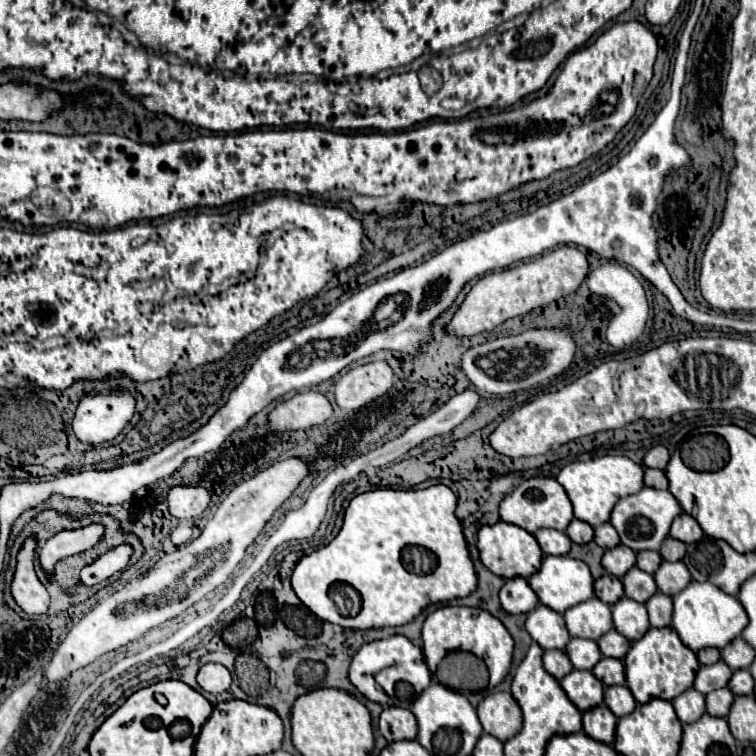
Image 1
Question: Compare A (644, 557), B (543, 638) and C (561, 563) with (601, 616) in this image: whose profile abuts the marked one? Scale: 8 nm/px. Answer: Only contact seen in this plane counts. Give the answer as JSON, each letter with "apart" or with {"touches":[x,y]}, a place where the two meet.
{"A":"apart","B":{"touches":[566,626]},"C":{"touches":[577,604]}}

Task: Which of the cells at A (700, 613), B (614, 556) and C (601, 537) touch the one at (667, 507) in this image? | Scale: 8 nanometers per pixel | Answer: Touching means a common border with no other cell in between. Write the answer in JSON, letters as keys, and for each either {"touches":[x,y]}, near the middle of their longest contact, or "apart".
{"A":"apart","B":{"touches":[628,547]},"C":{"touches":[616,531]}}

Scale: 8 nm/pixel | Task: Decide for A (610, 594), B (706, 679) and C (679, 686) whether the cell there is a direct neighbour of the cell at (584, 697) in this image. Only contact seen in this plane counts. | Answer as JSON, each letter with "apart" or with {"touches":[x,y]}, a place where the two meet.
{"A":"apart","B":"apart","C":"apart"}

